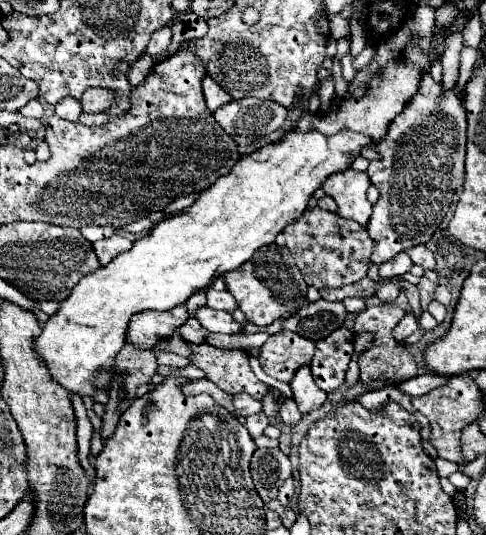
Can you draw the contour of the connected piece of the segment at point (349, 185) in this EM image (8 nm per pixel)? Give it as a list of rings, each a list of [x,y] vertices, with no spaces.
[[[347,168],[345,172],[335,172],[323,182],[323,190],[337,202],[337,214],[367,226],[371,218],[371,204],[367,200],[367,188],[371,186],[365,172]]]

